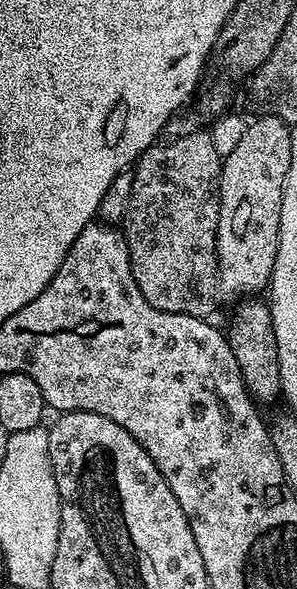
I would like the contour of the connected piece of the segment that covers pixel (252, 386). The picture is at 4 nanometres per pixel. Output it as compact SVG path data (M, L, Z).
M247 297L235 311L231 324L225 327L225 334L229 341L229 349L233 349L233 357L237 357L237 365L241 369L243 383L247 392L256 404L271 403L280 398L281 365L277 361L277 333L273 333L273 317L270 306L263 303L259 297Z

